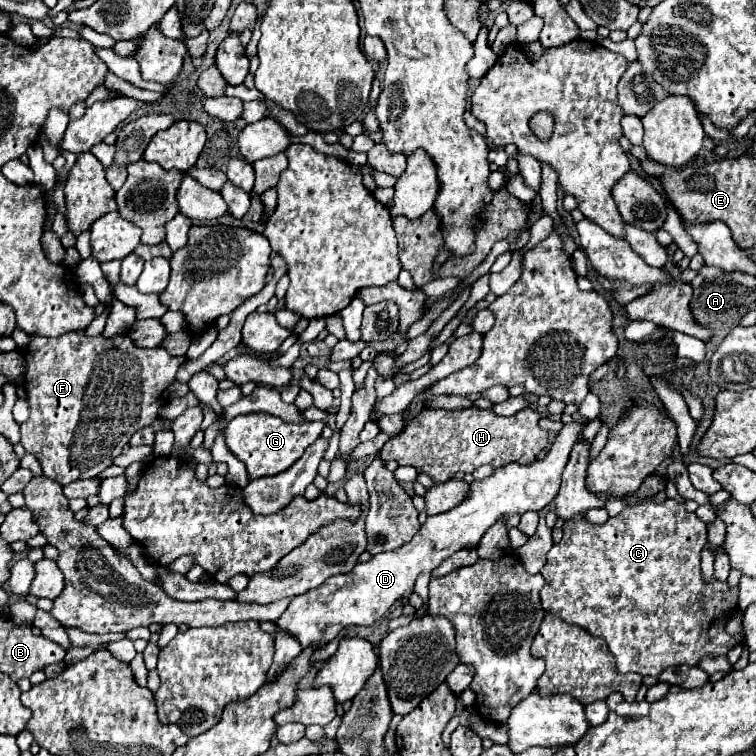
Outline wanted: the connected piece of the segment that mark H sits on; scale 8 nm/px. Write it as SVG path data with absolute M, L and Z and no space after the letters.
M470 407L464 411L424 409L408 423L400 435L380 449L382 459L394 459L398 465L410 465L428 475L434 483L444 483L456 473L474 473L480 465L504 467L508 463L536 461L548 445L548 433L540 429L540 411L524 409L512 417L498 417L492 409Z

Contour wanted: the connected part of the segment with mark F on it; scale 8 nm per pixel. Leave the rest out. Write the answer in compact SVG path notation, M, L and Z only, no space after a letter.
M76 331L76 333L66 333L62 337L32 337L32 343L24 349L24 359L26 359L26 375L24 375L24 387L26 387L26 395L28 395L28 405L30 405L30 419L26 423L20 425L20 443L24 445L26 453L32 453L40 465L46 477L50 477L52 481L66 485L78 479L92 479L98 473L102 473L106 467L112 465L112 459L118 457L124 449L124 445L128 445L128 439L132 437L132 433L136 433L142 427L152 425L152 421L156 419L158 409L170 399L168 393L168 385L176 379L176 371L178 367L186 361L186 357L172 357L164 347L156 347L156 349L138 349L134 345L134 341L128 335L116 335L112 339L106 337L86 337L84 331Z

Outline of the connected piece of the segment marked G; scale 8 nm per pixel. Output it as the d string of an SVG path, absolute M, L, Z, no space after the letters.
M246 413L246 415L234 417L228 423L224 437L226 437L228 449L246 465L248 479L252 481L256 477L270 477L286 471L304 455L306 447L320 437L324 427L326 427L324 421L288 423L270 413Z

